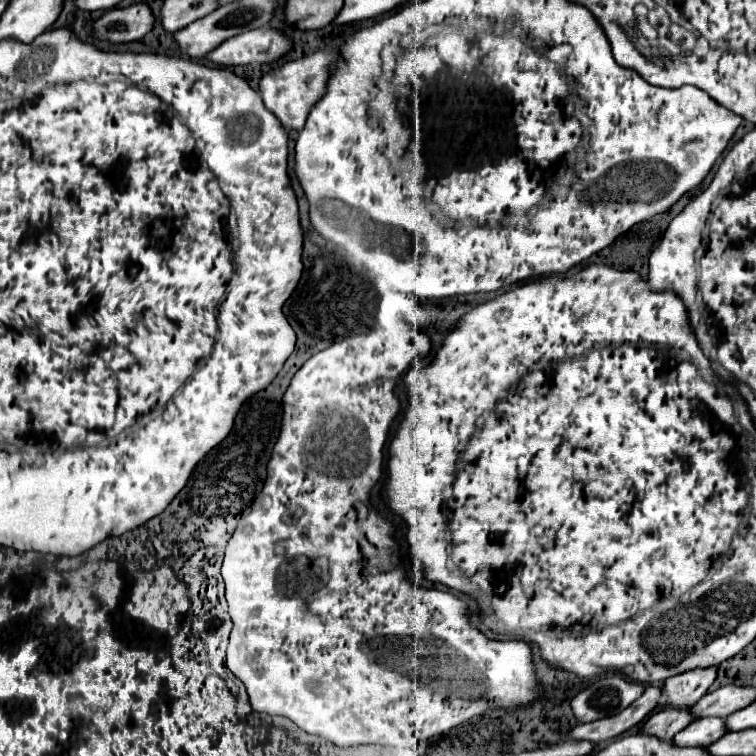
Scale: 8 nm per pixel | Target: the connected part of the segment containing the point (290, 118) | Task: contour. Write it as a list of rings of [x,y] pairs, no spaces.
[[[316,52],[312,56],[286,62],[262,76],[260,96],[264,100],[264,106],[280,120],[284,130],[300,132],[304,128],[312,104],[316,104],[318,98],[322,98],[322,94],[326,92],[326,80],[330,76],[328,68],[334,60],[336,60],[336,52]]]

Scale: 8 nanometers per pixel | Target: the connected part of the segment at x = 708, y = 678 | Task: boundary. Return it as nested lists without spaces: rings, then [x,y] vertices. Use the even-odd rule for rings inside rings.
[[[716,666],[712,668],[696,668],[690,672],[682,672],[678,676],[670,676],[662,682],[662,694],[664,702],[660,702],[662,708],[690,708],[694,706],[712,686],[716,680]]]

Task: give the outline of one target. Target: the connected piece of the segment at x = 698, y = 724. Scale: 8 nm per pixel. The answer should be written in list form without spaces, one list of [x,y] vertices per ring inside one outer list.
[[[718,718],[694,720],[672,738],[672,744],[678,748],[696,748],[696,746],[706,748],[722,734],[726,734],[726,728],[722,728],[722,720]]]

